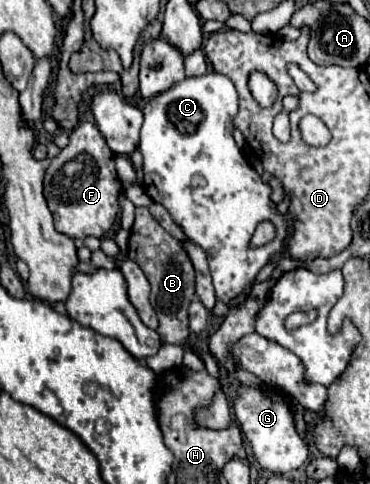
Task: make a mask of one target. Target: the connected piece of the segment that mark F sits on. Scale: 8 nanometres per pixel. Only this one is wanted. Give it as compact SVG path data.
M79 121L75 129L71 131L71 141L57 157L51 159L47 171L45 171L45 181L43 181L43 193L45 201L53 213L55 219L55 229L71 239L85 239L89 235L93 237L103 237L115 223L119 209L119 195L121 195L121 181L115 173L115 155L103 141L99 129L95 129L93 123L89 121Z

